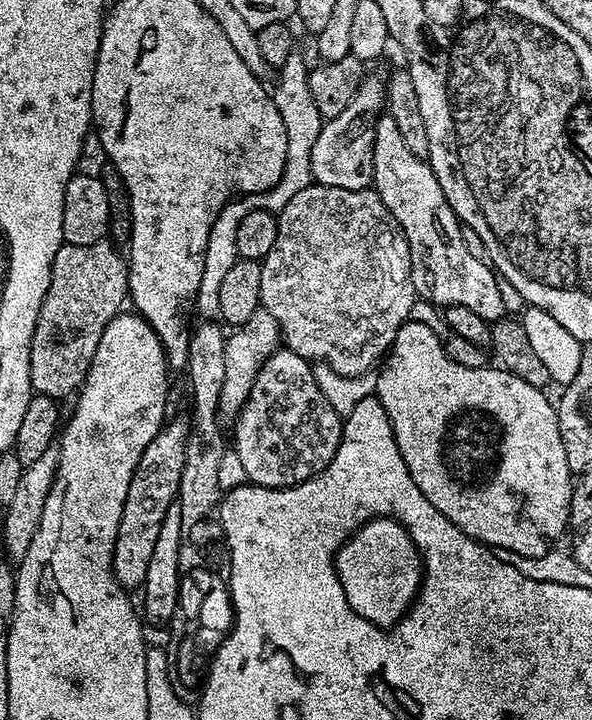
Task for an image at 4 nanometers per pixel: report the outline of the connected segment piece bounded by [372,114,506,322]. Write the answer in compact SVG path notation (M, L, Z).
M381 115L376 122L376 134L372 147L372 182L374 190L382 198L386 210L394 214L400 229L406 234L410 246L410 262L412 263L412 281L417 297L421 301L429 300L432 304L440 304L444 308L450 306L466 306L474 310L478 318L495 322L505 319L506 313L502 302L502 293L498 291L498 276L485 261L474 258L466 248L463 240L463 227L456 218L456 211L450 206L446 194L442 194L442 186L438 186L438 178L432 173L427 160L419 160L406 147L401 132L394 118Z

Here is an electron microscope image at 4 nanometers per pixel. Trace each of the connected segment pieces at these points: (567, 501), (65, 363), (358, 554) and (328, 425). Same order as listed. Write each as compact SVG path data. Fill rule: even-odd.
M409 318L404 321L404 325L398 330L394 338L390 351L382 361L382 367L376 376L376 391L374 395L382 402L386 414L392 423L394 430L393 440L398 442L400 457L406 462L410 470L410 477L422 494L430 498L430 504L442 510L454 526L458 526L468 536L487 544L493 549L505 548L524 556L542 556L550 549L548 540L556 540L567 528L570 528L570 506L572 505L572 489L574 487L574 473L566 458L566 446L562 442L562 434L558 426L556 408L544 397L545 393L541 389L530 386L530 382L522 382L514 374L504 371L499 366L489 366L486 368L471 368L470 366L458 366L446 354L444 340L428 324L423 324L417 318Z
M107 239L90 246L66 243L60 245L58 254L54 254L50 286L46 290L42 310L34 326L34 338L30 346L30 382L33 393L48 396L57 402L63 401L63 396L72 398L79 393L90 370L94 350L98 350L98 342L102 342L102 330L106 330L106 326L125 307L129 299L128 273L128 261L122 255L121 249Z
M390 516L363 525L336 554L336 572L354 611L372 624L390 628L407 615L419 595L423 557L406 528Z
M287 348L277 349L265 360L247 401L234 422L234 451L247 474L247 481L263 488L292 488L318 475L330 464L341 444L343 417L334 410L314 378L311 363Z

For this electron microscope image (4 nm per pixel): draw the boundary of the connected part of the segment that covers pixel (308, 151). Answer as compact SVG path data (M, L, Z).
M293 50L290 58L278 69L280 78L276 82L276 89L271 89L270 95L274 106L278 106L278 114L282 114L282 122L288 131L288 149L286 150L286 166L282 178L268 193L254 192L245 195L243 198L233 199L220 211L214 226L210 230L210 238L206 242L206 262L202 270L202 282L196 291L194 308L201 312L201 317L216 318L220 315L218 306L218 289L222 287L222 282L226 279L226 273L229 272L230 266L240 259L238 254L238 226L242 218L251 208L258 208L266 205L268 211L279 214L294 198L294 194L306 190L306 186L313 183L312 179L312 162L311 155L314 154L314 142L318 142L318 134L324 125L324 115L318 110L317 104L314 103L314 97L310 95L310 82L308 74L310 64L304 61L304 56L300 50Z

